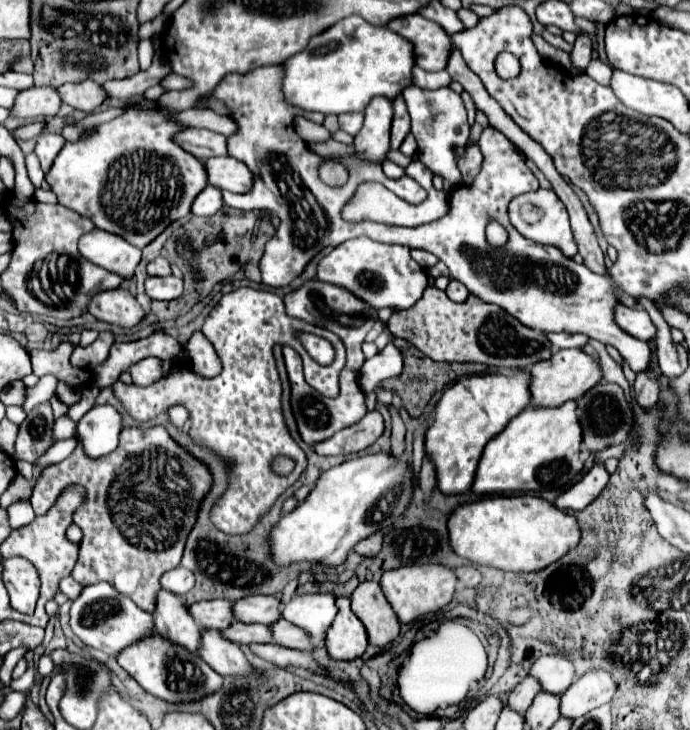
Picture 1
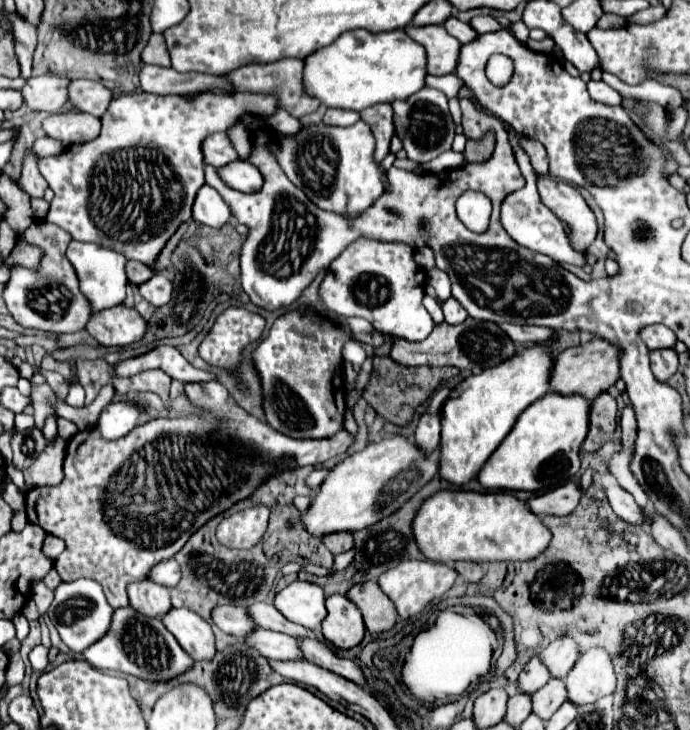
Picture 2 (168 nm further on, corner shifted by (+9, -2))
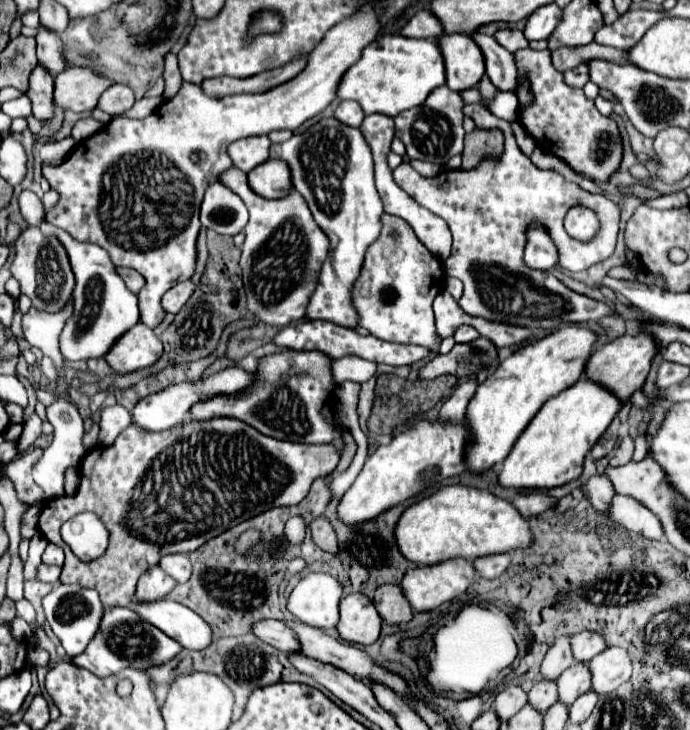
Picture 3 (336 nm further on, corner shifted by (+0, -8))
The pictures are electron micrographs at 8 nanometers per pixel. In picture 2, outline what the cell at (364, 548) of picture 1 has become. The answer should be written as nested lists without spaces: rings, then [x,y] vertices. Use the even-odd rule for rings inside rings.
[[[345,531],[333,533],[333,535],[325,535],[325,537],[323,537],[323,545],[325,545],[333,555],[337,555],[337,553],[349,551],[349,549],[353,547],[353,537],[351,537],[349,533],[345,533]]]

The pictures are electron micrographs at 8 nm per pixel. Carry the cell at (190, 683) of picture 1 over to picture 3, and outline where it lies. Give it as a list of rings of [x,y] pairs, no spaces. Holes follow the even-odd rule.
[[[106,607],[106,615],[102,617],[102,625],[100,625],[94,641],[90,641],[86,651],[82,655],[74,657],[72,661],[78,667],[84,667],[98,677],[110,677],[128,667],[146,671],[146,667],[150,667],[150,665],[164,665],[164,663],[172,661],[180,651],[182,651],[182,647],[178,645],[178,641],[174,641],[172,637],[168,637],[166,633],[162,633],[148,621],[142,621],[142,617],[138,613],[134,613],[132,609]]]

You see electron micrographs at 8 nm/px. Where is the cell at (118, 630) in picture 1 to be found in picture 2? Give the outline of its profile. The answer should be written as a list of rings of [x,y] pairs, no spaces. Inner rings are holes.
[[[77,579],[77,581],[69,581],[69,583],[61,583],[61,587],[57,587],[55,591],[55,599],[49,607],[49,619],[53,621],[55,629],[61,635],[61,641],[75,653],[81,653],[83,649],[87,649],[91,643],[95,643],[97,639],[101,639],[111,623],[111,615],[113,609],[107,603],[103,589],[97,581],[93,579]]]

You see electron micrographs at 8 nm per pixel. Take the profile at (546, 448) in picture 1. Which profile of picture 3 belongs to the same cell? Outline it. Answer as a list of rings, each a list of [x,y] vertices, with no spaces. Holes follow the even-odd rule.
[[[580,379],[546,401],[502,463],[502,471],[498,473],[500,487],[552,489],[578,479],[584,469],[584,457],[606,431],[618,407],[620,401],[610,391],[588,379]]]

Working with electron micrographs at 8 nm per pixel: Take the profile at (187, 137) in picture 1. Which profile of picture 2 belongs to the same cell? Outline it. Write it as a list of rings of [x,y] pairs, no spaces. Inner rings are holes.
[[[213,133],[203,141],[203,155],[207,165],[223,167],[235,159],[239,159],[231,139],[227,133]]]

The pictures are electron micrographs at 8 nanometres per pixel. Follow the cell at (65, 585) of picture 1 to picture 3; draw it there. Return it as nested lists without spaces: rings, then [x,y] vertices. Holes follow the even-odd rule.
[[[40,565],[40,569],[38,569],[38,579],[44,581],[44,583],[60,583],[60,573],[62,573],[62,567]]]

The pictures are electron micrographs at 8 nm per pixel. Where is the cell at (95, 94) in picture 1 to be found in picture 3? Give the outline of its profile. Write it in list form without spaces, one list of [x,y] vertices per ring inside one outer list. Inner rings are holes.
[[[110,85],[98,99],[98,109],[108,115],[122,115],[134,105],[134,93],[126,85]]]

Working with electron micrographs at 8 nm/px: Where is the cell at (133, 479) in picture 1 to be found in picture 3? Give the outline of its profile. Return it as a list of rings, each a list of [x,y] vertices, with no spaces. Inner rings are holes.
[[[214,417],[208,421],[184,421],[182,427],[174,427],[160,433],[138,433],[134,425],[124,429],[116,441],[108,447],[92,447],[80,463],[80,485],[72,497],[56,497],[42,503],[38,527],[50,543],[56,543],[66,553],[66,563],[62,569],[62,583],[78,583],[82,587],[98,589],[102,603],[106,607],[128,607],[132,603],[136,583],[142,573],[158,565],[164,555],[190,553],[204,545],[208,539],[232,529],[234,525],[264,513],[266,509],[278,505],[296,505],[304,497],[298,493],[308,493],[316,477],[330,475],[340,461],[338,449],[328,445],[304,445],[280,441],[262,435],[250,425],[234,417]],[[78,513],[96,513],[106,529],[110,531],[110,543],[106,555],[82,561],[74,557],[70,545],[60,537],[60,527]]]

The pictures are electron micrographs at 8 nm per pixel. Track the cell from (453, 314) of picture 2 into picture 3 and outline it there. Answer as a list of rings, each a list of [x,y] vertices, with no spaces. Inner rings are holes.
[[[460,325],[460,327],[456,329],[456,333],[454,333],[456,343],[470,343],[470,341],[474,341],[476,337],[478,337],[478,331],[476,331],[474,327],[470,327],[470,325]]]

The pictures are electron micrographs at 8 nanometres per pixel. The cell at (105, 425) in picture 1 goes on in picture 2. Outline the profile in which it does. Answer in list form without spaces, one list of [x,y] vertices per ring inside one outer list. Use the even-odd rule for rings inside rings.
[[[115,401],[103,409],[97,429],[105,439],[125,437],[133,427],[139,425],[143,407],[133,401]]]

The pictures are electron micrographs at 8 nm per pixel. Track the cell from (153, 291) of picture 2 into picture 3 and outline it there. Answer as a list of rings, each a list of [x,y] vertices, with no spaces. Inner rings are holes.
[[[182,281],[178,285],[174,285],[172,289],[168,289],[162,297],[162,309],[166,313],[178,313],[178,309],[188,301],[190,293],[194,291],[194,283],[192,281]]]

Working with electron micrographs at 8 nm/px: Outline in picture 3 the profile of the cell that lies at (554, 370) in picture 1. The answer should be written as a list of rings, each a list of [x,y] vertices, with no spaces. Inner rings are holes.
[[[646,333],[622,335],[610,343],[602,345],[588,357],[586,367],[584,367],[584,379],[590,379],[590,381],[602,385],[610,393],[616,393],[620,397],[620,401],[626,401],[634,391],[642,389],[654,355],[656,355],[656,341],[650,335],[646,335]]]

